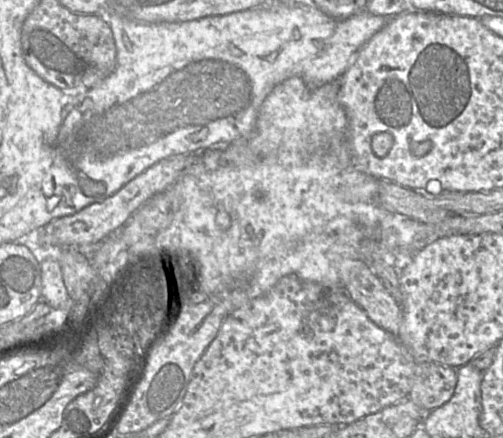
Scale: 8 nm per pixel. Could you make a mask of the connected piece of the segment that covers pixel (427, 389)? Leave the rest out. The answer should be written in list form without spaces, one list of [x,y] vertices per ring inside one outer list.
[[[425,362],[415,368],[415,379],[407,396],[423,411],[434,410],[450,400],[457,384],[457,370]]]

